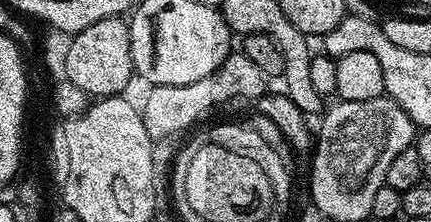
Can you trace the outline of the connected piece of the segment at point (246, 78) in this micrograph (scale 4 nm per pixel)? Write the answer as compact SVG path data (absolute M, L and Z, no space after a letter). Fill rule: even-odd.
M240 50L231 51L229 56L208 74L208 78L200 78L200 82L188 82L188 86L153 85L149 89L146 101L140 104L144 130L148 130L150 139L164 140L177 137L177 132L185 130L189 124L194 124L201 118L202 112L222 104L225 100L238 100L243 96L250 102L257 101L258 97L267 91L268 77Z

